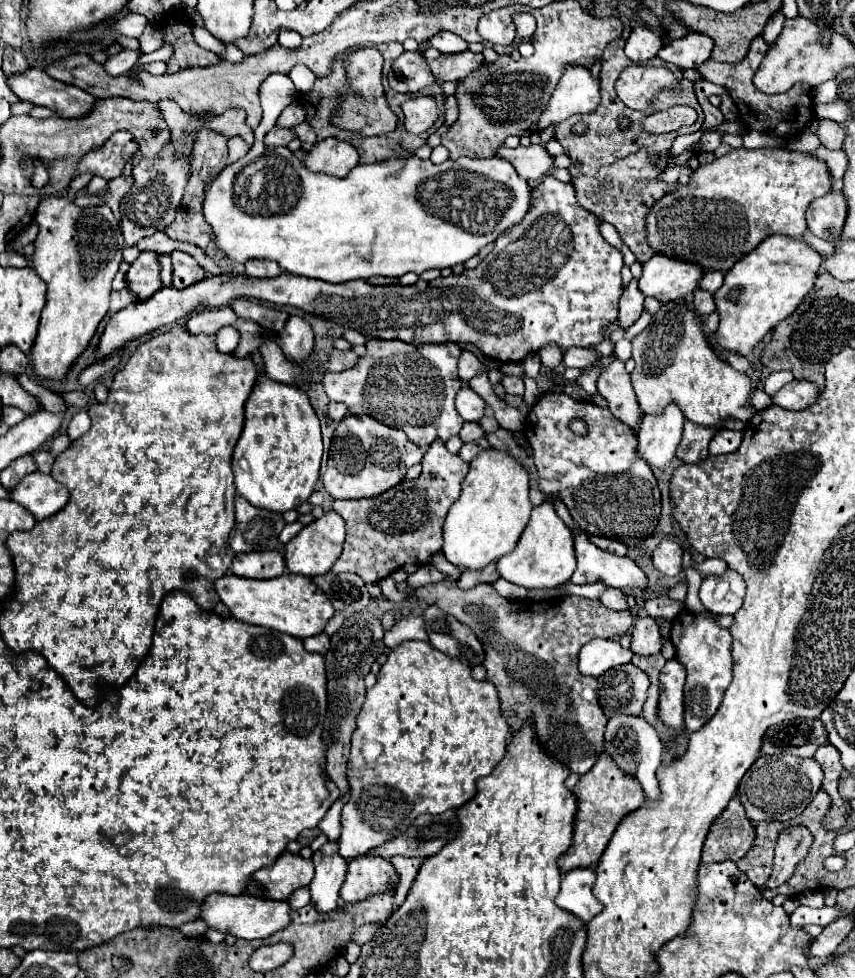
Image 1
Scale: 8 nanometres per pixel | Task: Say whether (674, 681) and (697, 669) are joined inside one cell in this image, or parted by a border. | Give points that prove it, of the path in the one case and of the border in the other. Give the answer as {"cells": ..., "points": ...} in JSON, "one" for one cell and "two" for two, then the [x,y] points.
{"cells":"two","points":[[675,659],[678,660],[680,664],[684,665],[684,668],[687,672],[687,678],[683,693],[683,719],[685,726],[684,730]]}

